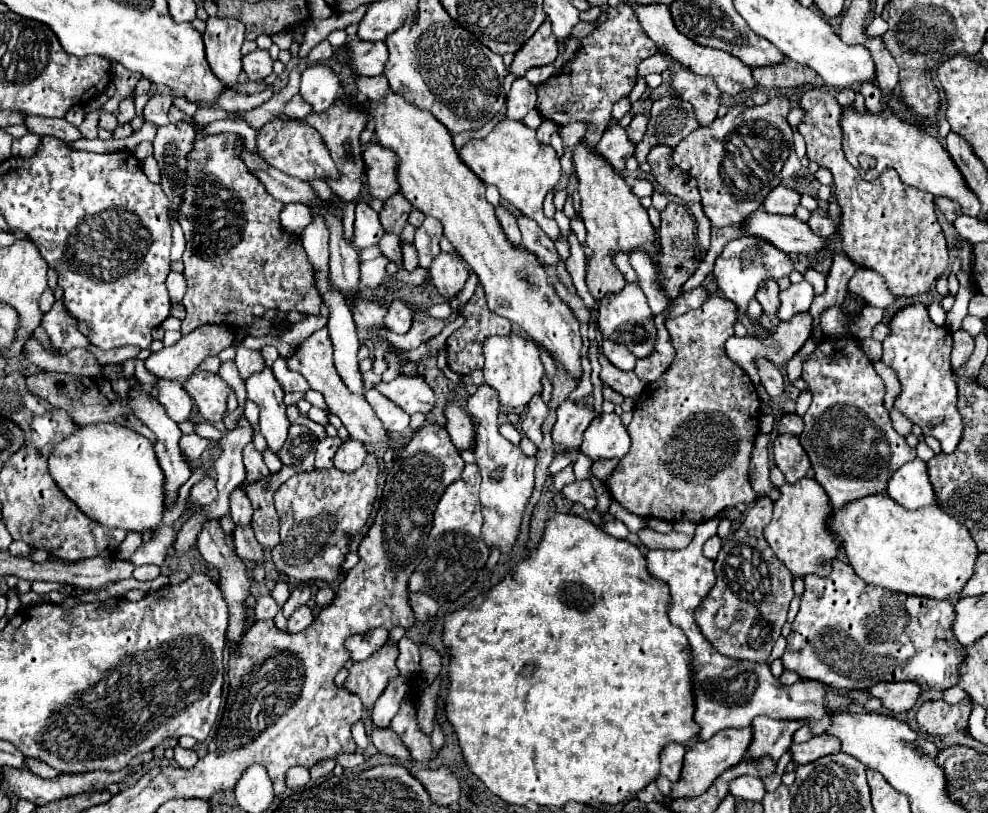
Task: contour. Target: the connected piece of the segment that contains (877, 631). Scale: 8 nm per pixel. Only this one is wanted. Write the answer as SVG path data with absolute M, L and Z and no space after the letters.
M834 559L832 561L832 571L828 573L828 579L818 579L818 575L806 575L804 577L804 593L802 593L802 601L800 601L800 611L798 611L794 623L792 623L792 633L788 635L788 647L786 647L786 653L782 655L782 663L784 663L784 669L796 671L802 679L816 679L816 681L822 681L828 687L834 687L834 689L854 691L854 689L870 689L872 685L876 685L880 681L914 681L914 683L918 683L926 689L946 691L946 689L958 685L960 663L964 663L964 655L966 655L966 647L962 643L956 643L956 637L954 637L954 631L952 631L952 621L954 619L956 619L956 611L954 611L950 601L936 601L936 599L924 599L924 597L884 591L880 587L864 583L852 571L852 567L848 563L844 563L840 559Z

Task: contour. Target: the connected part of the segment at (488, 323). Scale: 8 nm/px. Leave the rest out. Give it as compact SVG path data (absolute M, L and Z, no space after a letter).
M478 285L476 293L472 295L472 299L464 305L464 309L460 311L460 315L464 317L464 325L458 327L446 341L446 353L448 353L448 367L458 373L460 377L470 375L476 369L484 367L484 353L482 353L482 343L490 337L490 335L508 335L510 333L510 321L504 317L498 317L496 313L492 313L488 309L486 303L486 295L484 289Z

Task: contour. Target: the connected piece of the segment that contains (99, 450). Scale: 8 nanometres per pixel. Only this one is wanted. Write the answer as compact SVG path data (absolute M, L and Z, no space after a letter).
M112 423L80 427L50 453L50 473L64 495L104 527L138 533L152 531L166 511L164 473L152 447L148 439L128 427Z

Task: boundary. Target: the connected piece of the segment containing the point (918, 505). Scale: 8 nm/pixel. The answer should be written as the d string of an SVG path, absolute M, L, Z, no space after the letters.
M914 459L914 461L902 465L888 481L886 493L896 503L900 503L902 507L906 507L910 511L936 505L934 487L928 479L926 463L922 459Z

